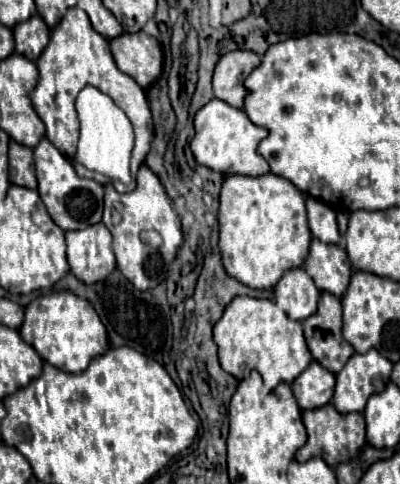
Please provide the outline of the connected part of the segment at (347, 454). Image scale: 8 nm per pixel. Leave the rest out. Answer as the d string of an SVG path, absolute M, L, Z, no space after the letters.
M331 403L323 405L321 409L305 409L303 411L303 425L307 427L307 443L295 453L295 459L299 463L307 461L309 457L321 457L327 465L335 467L337 463L349 461L357 457L361 447L365 445L365 419L361 413L339 413Z

